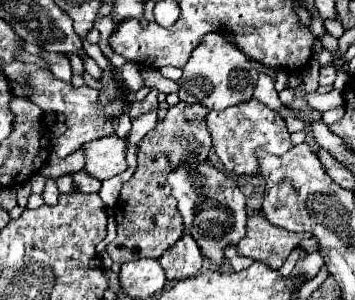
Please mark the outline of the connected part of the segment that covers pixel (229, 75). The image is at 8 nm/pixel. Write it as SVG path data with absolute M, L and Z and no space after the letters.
M211 31L193 49L193 55L183 67L183 75L177 81L179 99L187 103L203 103L209 109L225 109L241 103L245 101L245 69L255 69L255 63L245 59L245 55L241 55L223 33Z

